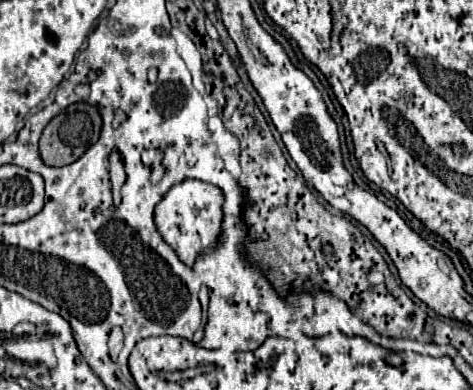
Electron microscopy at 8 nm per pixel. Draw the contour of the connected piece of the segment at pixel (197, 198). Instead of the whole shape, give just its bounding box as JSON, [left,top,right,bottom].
[155,179,223,265]

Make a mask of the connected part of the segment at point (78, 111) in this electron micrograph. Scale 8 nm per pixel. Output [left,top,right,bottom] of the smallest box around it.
[39,101,101,167]

